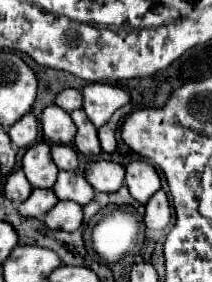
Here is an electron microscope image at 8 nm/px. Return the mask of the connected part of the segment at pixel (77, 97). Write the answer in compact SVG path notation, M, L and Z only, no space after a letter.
M73 88L61 90L61 92L55 96L55 104L57 104L59 108L63 108L65 112L73 112L73 110L81 108L81 92L79 92L79 90L73 90Z

